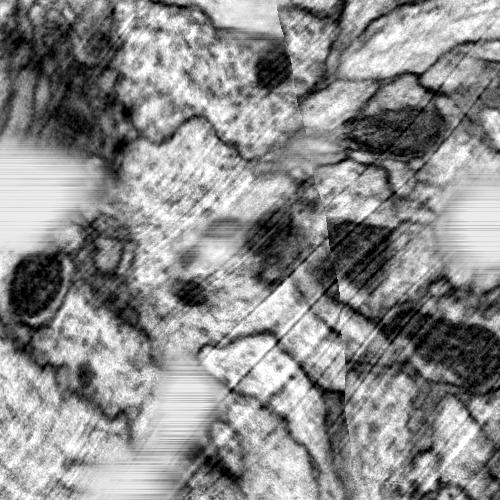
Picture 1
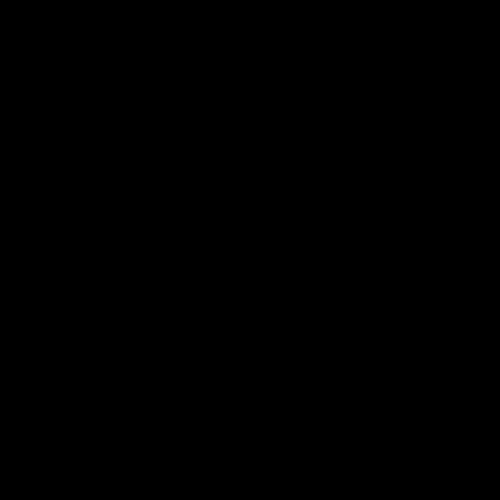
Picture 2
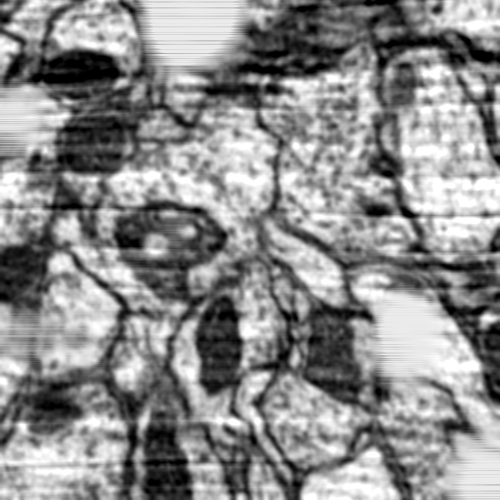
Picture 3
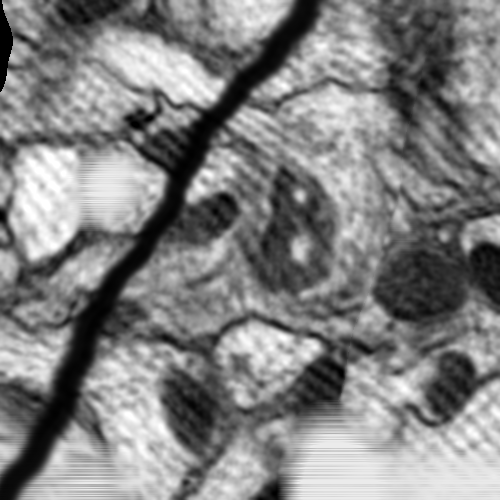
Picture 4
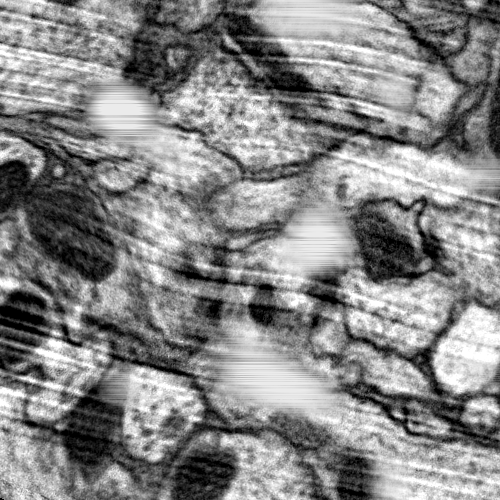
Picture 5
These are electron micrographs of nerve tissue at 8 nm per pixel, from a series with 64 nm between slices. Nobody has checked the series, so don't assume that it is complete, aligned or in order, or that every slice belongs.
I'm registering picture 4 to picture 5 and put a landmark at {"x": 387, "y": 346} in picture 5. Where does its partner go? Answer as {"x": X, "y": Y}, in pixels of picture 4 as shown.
{"x": 126, "y": 231}

